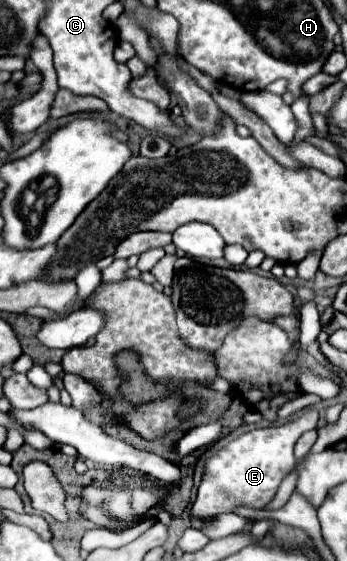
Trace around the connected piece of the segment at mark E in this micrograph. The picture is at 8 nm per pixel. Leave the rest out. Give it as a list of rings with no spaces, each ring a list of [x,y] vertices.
[[[309,410],[295,420],[287,420],[279,426],[255,428],[235,438],[229,446],[225,446],[207,460],[203,482],[199,486],[195,504],[191,506],[191,514],[209,520],[221,512],[231,512],[235,506],[249,506],[261,510],[275,496],[285,474],[297,464],[293,456],[293,444],[303,432],[315,430],[317,420],[319,412]]]

